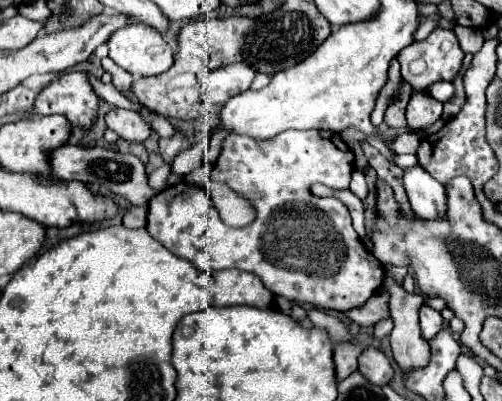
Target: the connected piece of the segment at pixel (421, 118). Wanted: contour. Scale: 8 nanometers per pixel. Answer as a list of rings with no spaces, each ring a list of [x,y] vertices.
[[[412,92],[406,106],[406,122],[412,130],[424,130],[442,116],[442,102],[434,100],[428,92]]]

